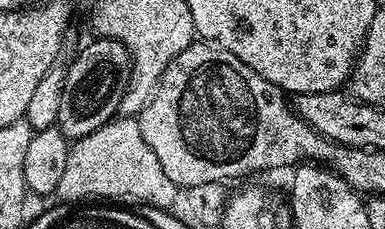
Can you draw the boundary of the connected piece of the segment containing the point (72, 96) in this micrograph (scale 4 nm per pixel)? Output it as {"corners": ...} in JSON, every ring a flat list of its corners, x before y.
{"corners":[[94,38,94,43,89,43,73,59,73,64,65,67,65,80,63,81,62,97,59,99,59,111,55,126,65,134,66,139,76,141,87,137,95,129,109,122,120,112,121,99,129,87,129,54,119,41,114,39]]}

